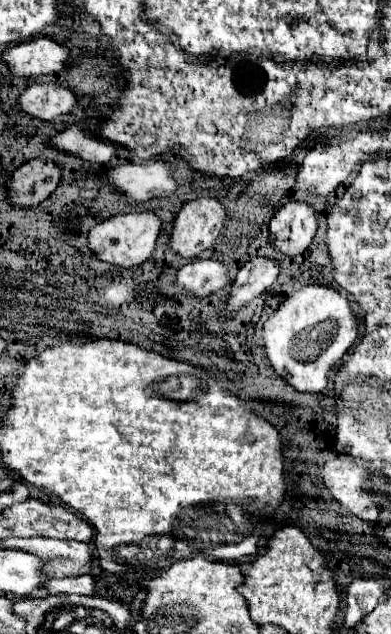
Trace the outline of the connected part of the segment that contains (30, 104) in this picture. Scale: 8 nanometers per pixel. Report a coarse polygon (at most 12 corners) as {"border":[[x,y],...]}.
{"border":[[35,83],[19,95],[23,115],[51,121],[75,107],[59,85]]}

